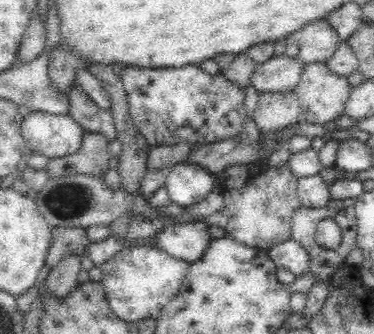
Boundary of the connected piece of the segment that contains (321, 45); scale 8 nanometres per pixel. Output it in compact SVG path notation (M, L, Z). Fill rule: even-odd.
M317 20L291 35L299 47L298 59L303 64L326 62L337 49L341 39L326 20Z

